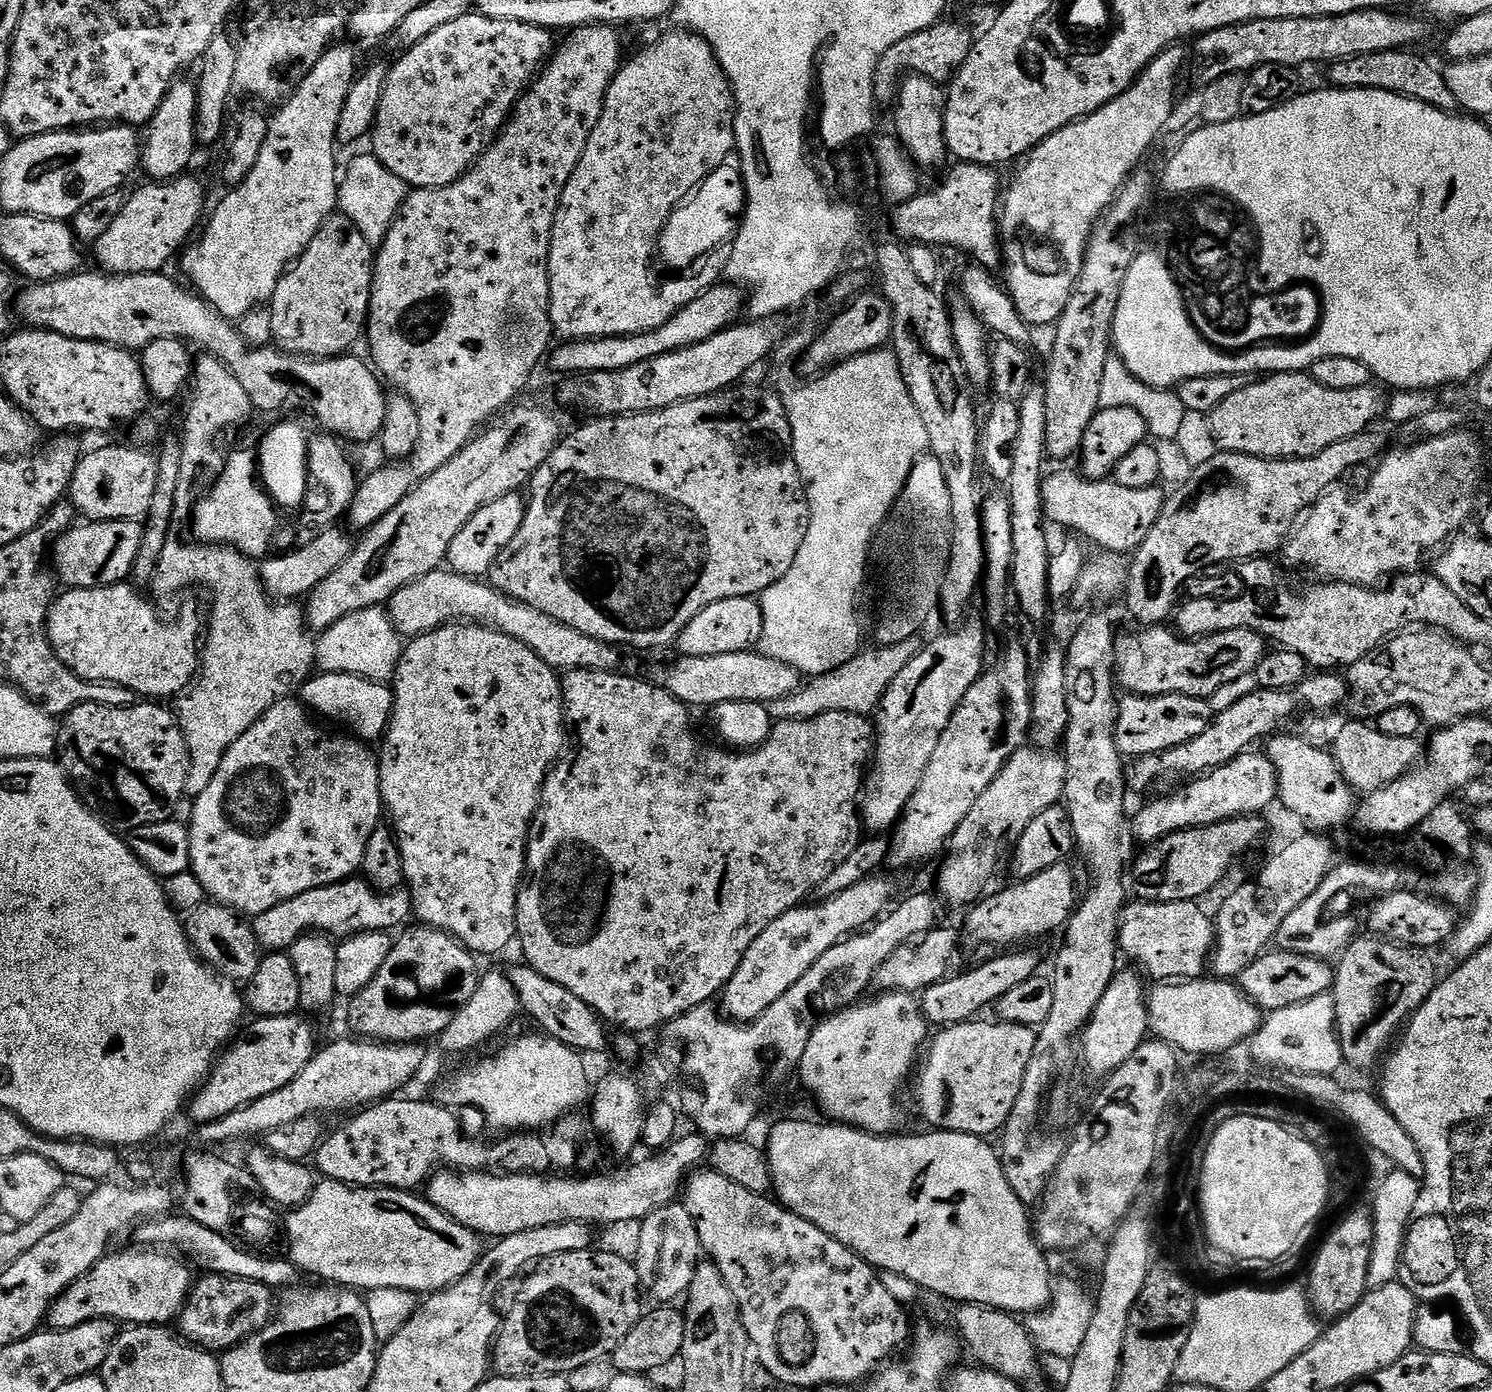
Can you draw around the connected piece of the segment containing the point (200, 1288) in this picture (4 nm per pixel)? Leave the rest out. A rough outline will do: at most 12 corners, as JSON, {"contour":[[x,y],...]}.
{"contour":[[204,1274],[178,1317],[187,1343],[213,1354],[258,1334],[273,1289]]}

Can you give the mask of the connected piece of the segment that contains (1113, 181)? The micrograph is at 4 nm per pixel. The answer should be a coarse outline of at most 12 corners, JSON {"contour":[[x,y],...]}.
{"contour":[[1182,49],[1002,192],[1006,291],[1059,320],[1094,225],[1171,122]]}

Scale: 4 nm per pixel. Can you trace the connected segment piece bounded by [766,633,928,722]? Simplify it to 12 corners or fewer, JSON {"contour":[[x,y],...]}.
{"contour":[[921,633],[857,653],[768,704],[768,716],[870,716],[928,643]]}

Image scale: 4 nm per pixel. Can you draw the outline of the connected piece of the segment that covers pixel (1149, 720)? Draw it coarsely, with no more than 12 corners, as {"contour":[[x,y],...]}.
{"contour":[[1198,696],[1118,704],[1116,745],[1125,758],[1157,756],[1212,725]]}

